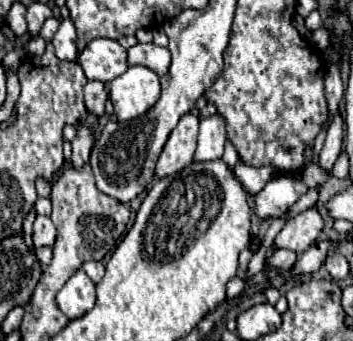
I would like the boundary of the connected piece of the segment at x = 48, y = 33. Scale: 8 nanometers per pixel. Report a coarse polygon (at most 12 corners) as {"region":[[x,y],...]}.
{"region":[[50,16],[40,36],[44,40],[52,40],[52,36],[58,30],[58,20]]}

